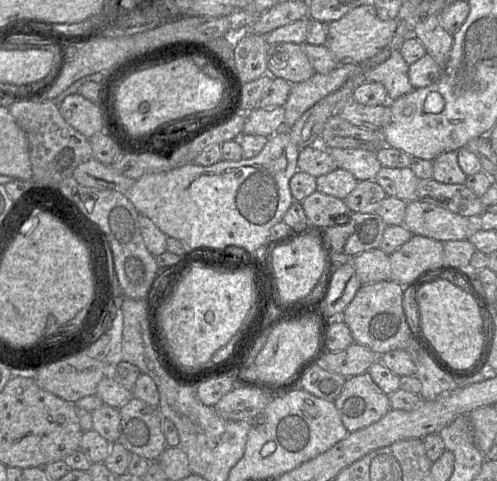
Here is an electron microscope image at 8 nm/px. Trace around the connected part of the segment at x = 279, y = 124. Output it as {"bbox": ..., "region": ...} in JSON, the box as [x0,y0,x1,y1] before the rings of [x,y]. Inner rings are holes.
{"bbox":[242,106,285,137],"region":[[[283,106],[276,108],[256,107],[245,113],[242,134],[270,137],[283,128],[284,115],[285,110]]]}

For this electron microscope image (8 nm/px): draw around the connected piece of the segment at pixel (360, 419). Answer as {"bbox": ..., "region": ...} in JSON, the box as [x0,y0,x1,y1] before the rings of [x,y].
{"bbox":[334,373,391,432],"region":[[[367,373],[347,377],[334,403],[348,432],[378,421],[391,409],[389,396]]]}

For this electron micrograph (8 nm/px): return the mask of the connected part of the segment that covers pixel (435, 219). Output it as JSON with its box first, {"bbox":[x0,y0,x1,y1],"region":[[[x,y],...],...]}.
{"bbox":[402,200,477,242],"region":[[[420,200],[408,202],[402,224],[413,235],[441,242],[468,240],[477,221]]]}

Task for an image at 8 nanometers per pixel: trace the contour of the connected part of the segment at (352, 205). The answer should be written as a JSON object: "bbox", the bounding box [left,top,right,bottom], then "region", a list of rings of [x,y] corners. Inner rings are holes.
{"bbox":[343,180,386,214],"region":[[[362,180],[343,201],[352,212],[377,214],[381,201],[386,197],[375,180]]]}

